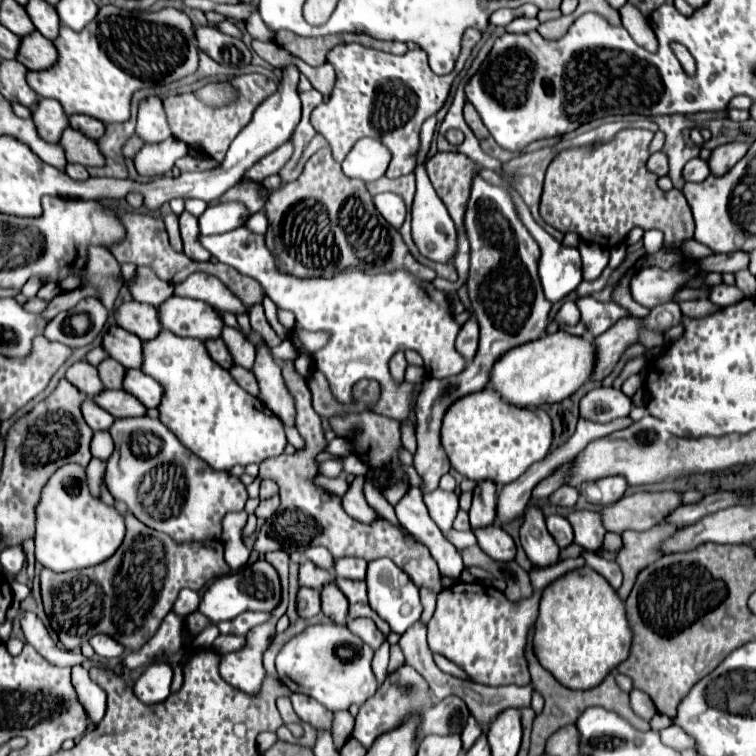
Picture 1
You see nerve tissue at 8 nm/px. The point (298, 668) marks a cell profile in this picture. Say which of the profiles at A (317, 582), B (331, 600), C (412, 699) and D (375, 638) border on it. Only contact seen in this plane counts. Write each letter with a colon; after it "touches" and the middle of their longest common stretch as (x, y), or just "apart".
A: apart
B: touches (336, 623)
C: touches (370, 697)
D: touches (359, 637)

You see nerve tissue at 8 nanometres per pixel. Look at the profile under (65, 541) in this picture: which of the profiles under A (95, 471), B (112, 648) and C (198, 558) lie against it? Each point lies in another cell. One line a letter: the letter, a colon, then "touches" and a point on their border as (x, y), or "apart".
A: touches (88, 487)
B: apart
C: touches (98, 563)

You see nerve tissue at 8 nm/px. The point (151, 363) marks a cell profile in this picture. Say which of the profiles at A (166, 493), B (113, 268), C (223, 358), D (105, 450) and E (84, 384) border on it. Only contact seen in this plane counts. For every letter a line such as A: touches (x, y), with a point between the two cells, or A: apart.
A: touches (190, 449)
B: apart
C: touches (213, 359)
D: apart
E: apart

